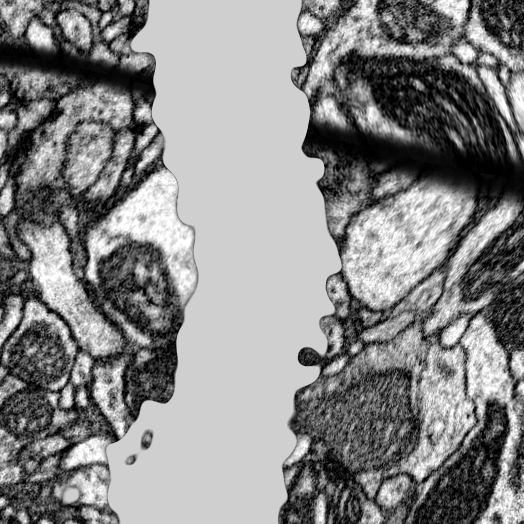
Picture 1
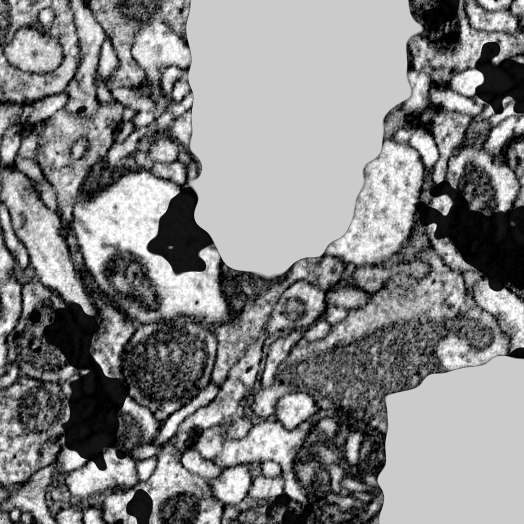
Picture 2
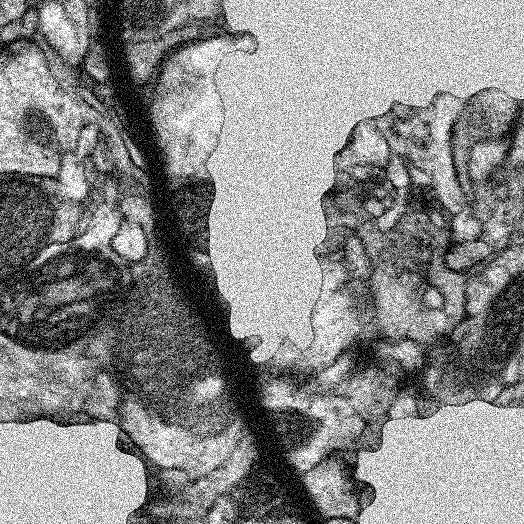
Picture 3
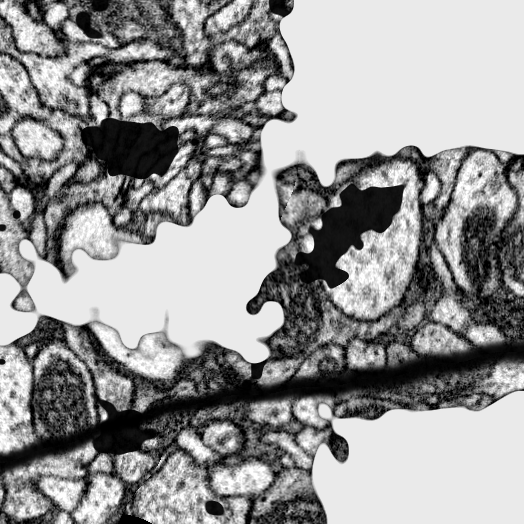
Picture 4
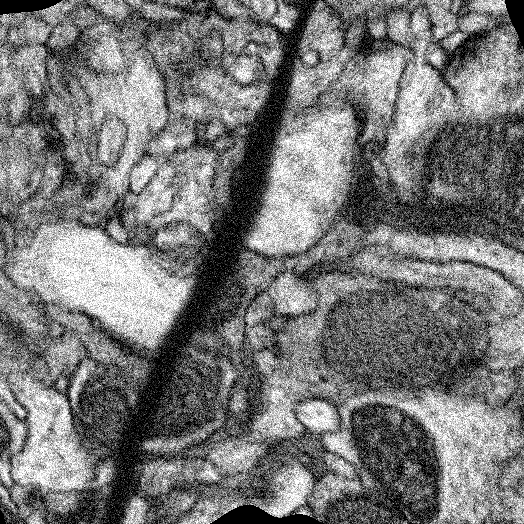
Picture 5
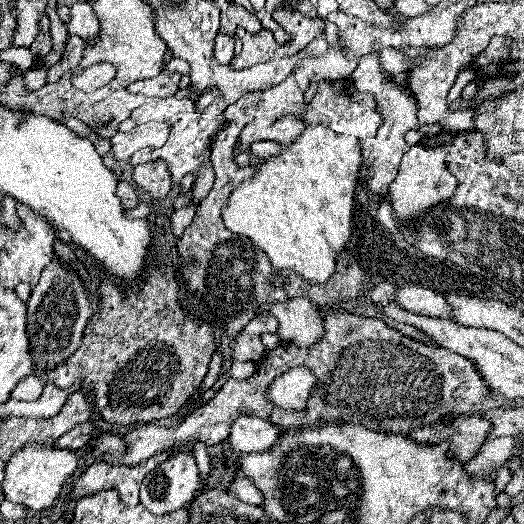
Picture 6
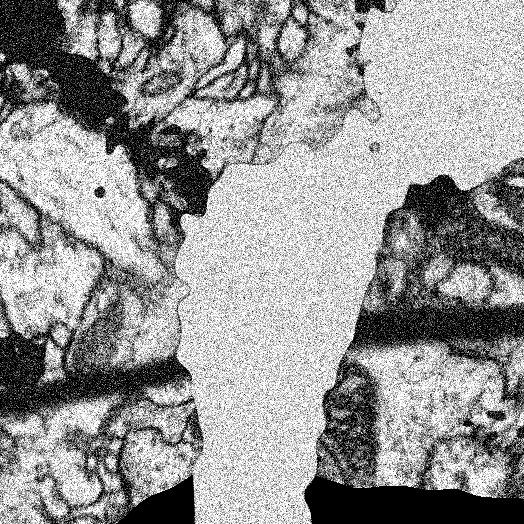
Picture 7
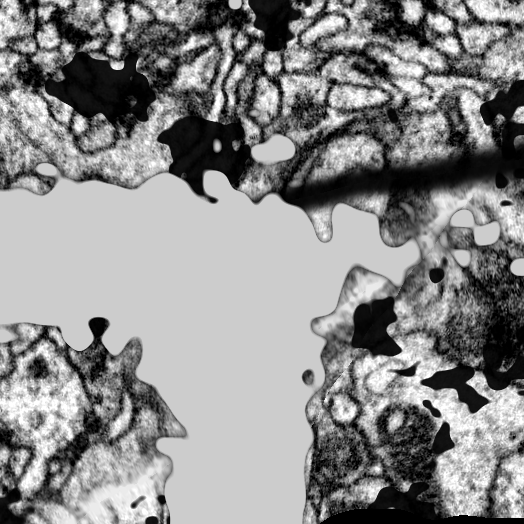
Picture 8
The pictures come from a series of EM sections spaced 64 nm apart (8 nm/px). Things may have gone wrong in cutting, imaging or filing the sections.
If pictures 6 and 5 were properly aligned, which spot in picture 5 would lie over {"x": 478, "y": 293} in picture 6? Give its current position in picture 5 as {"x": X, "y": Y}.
{"x": 446, "y": 225}

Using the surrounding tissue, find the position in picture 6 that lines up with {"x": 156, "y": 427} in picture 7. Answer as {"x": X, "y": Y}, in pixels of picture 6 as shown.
{"x": 107, "y": 491}

